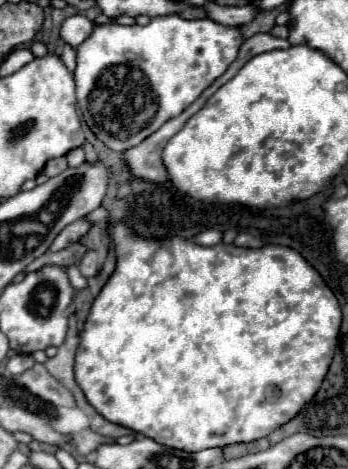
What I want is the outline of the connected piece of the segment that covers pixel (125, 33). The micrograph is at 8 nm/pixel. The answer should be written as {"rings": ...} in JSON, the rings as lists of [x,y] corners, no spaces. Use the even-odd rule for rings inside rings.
{"rings":[[[157,16],[147,26],[95,24],[93,34],[77,48],[77,102],[87,126],[111,150],[129,150],[159,130],[167,120],[179,116],[197,96],[219,78],[237,58],[243,36],[239,28],[205,20],[185,20],[181,16]]]}

